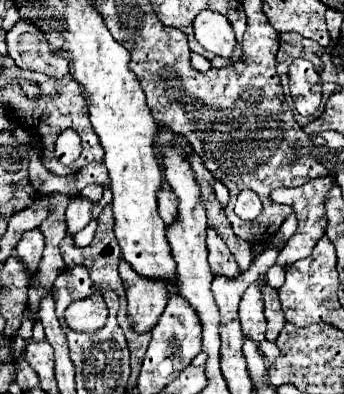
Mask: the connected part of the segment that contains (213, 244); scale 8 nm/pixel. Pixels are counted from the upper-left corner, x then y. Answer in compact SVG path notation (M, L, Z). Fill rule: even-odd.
M210 231L210 235L206 237L206 243L210 247L210 269L214 275L222 275L226 279L236 279L236 275L240 275L240 269L236 267L236 259L234 255L228 251L226 243L216 235L216 231Z

